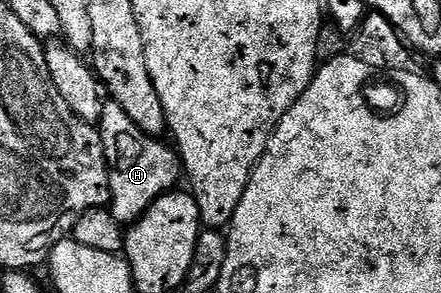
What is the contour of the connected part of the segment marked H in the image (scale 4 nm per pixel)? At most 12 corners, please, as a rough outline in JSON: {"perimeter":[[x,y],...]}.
{"perimeter":[[111,99],[99,132],[122,227],[178,188],[181,159]]}

